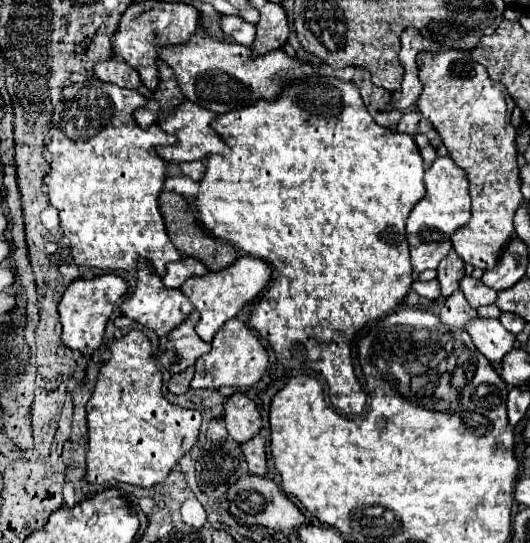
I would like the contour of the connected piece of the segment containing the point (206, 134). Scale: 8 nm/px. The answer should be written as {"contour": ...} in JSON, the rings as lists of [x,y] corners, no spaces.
{"contour":[[[185,100],[177,112],[159,118],[159,126],[165,128],[169,134],[175,134],[179,138],[177,146],[157,146],[157,154],[165,158],[167,162],[193,162],[193,160],[205,160],[209,154],[227,154],[229,148],[221,140],[221,136],[211,128],[211,122],[217,118],[217,114],[211,114],[211,110],[201,110],[201,106]]]}

